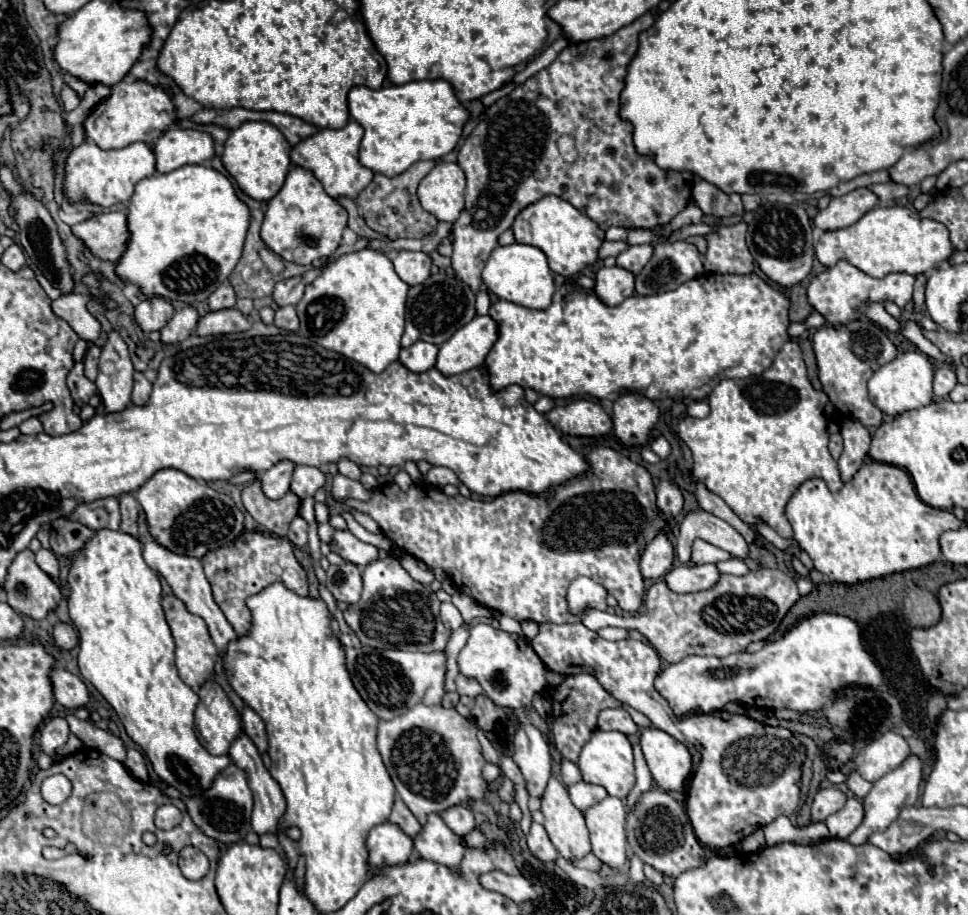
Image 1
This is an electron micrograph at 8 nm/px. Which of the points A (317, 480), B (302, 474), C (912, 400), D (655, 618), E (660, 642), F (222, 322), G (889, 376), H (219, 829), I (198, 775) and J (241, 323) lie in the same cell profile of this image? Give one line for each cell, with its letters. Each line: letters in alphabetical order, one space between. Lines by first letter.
A B
C G
D E
F J
H
I

